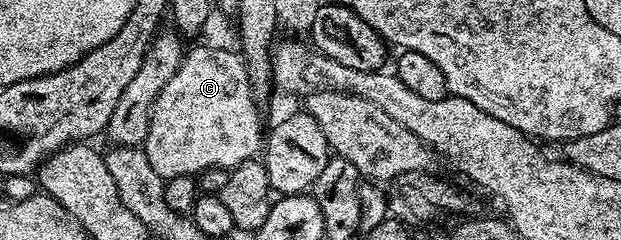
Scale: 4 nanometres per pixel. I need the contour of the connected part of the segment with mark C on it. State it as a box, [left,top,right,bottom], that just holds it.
[142,46,265,181]

